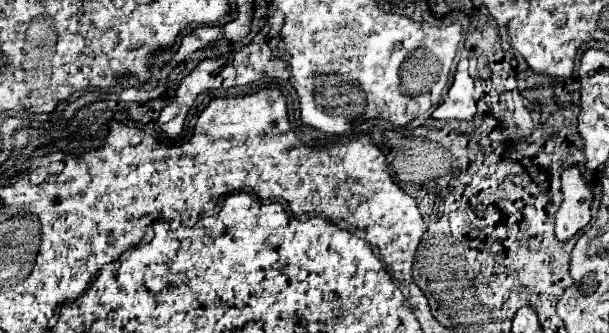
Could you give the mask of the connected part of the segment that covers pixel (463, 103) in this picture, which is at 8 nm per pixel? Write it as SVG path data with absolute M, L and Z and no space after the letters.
M461 58L453 86L447 92L447 98L435 108L431 114L439 120L471 120L477 112L477 100L475 100L475 84L469 76L469 60Z

